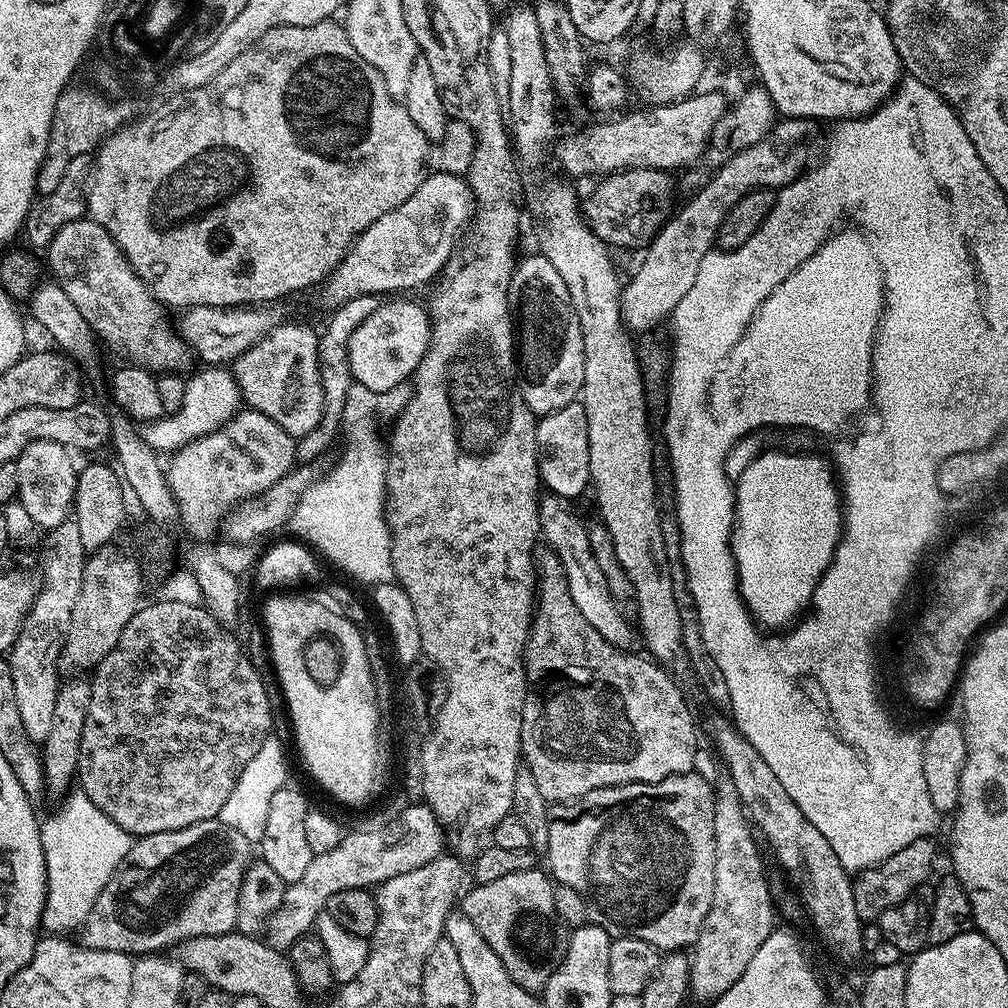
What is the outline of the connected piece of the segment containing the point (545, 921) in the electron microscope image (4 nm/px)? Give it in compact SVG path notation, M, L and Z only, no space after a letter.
M539 867L518 870L514 874L506 874L494 882L476 884L468 893L463 893L462 912L474 924L482 937L490 944L498 958L505 964L510 978L528 992L539 993L550 982L554 970L564 961L568 949L569 929L556 917L554 910L554 884L547 871Z

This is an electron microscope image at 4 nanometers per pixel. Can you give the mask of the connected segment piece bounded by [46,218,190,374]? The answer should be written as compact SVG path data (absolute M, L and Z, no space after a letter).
M81 218L74 222L66 222L66 226L62 226L62 230L59 234L49 242L46 249L46 255L48 255L48 268L56 275L53 276L55 283L60 284L62 290L66 290L66 295L70 298L70 302L74 302L74 306L78 306L78 311L84 315L86 322L92 327L93 333L95 333L100 340L102 338L112 347L121 348L121 350L132 359L129 361L135 362L137 365L143 366L153 373L163 374L166 372L175 372L180 374L185 371L183 368L188 364L188 356L190 360L190 349L188 345L180 339L179 335L174 334L173 329L172 332L168 329L168 320L164 317L164 312L166 313L165 305L161 304L160 301L153 296L151 288L144 283L144 279L130 266L130 262L124 256L124 251L118 246L118 242L114 242L114 238L110 238L110 234L105 228L98 226L98 222L94 222L91 218Z

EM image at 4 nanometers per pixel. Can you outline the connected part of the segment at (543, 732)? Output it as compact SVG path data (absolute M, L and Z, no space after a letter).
M537 547L534 559L536 606L524 651L528 696L522 706L520 751L542 798L545 802L571 802L595 788L653 784L693 771L697 767L696 722L679 686L668 677L669 669L647 655L632 656L636 654L615 648L582 618L574 598L570 598L566 570L552 548Z

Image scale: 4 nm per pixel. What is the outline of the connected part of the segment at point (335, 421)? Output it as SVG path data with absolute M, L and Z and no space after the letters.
M379 295L354 296L344 304L337 305L324 332L319 335L319 362L320 377L322 378L324 412L322 422L308 435L302 436L297 441L296 457L299 463L313 463L315 459L324 453L332 440L339 435L343 425L346 394L353 384L352 372L349 370L349 340L351 334L358 328L361 322L380 308L382 303Z

